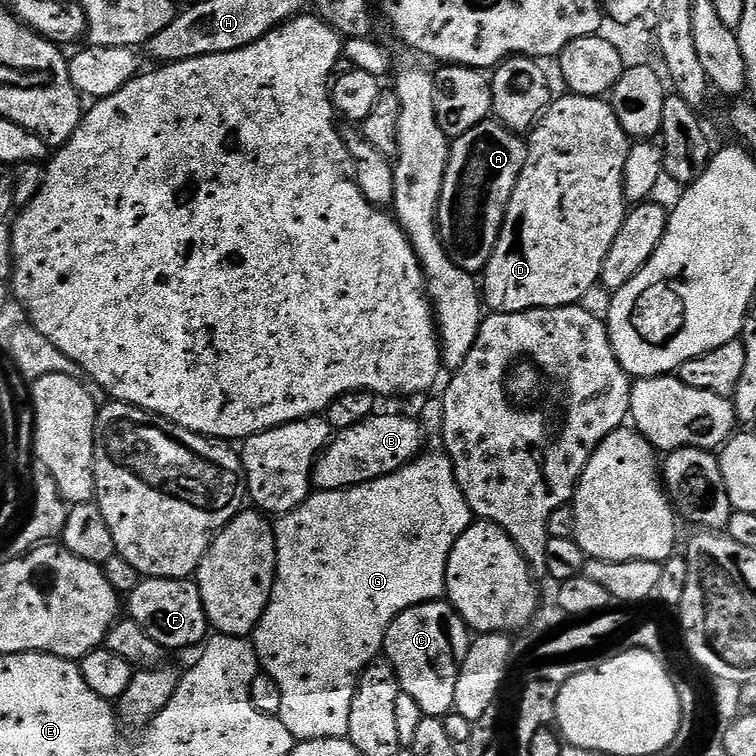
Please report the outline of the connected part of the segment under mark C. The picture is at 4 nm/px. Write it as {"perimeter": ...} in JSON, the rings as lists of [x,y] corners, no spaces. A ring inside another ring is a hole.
{"perimeter":[[[438,599],[402,613],[389,626],[382,652],[396,671],[401,692],[410,694],[425,716],[443,718],[454,709],[454,689],[458,687],[461,661],[458,653],[469,640],[470,629],[456,609],[443,599]]]}

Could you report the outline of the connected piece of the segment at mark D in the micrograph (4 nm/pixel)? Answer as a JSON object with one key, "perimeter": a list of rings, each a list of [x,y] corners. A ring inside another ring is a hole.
{"perimeter":[[[571,94],[553,99],[526,143],[528,161],[514,186],[494,254],[482,273],[482,300],[492,312],[579,305],[586,290],[597,287],[606,254],[610,254],[626,215],[624,171],[630,137],[622,130],[622,122],[618,122],[618,114],[614,114],[607,99]]]}

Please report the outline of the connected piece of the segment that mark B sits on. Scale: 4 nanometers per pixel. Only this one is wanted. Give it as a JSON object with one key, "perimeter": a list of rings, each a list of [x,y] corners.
{"perimeter":[[[373,414],[358,426],[336,432],[327,448],[320,453],[312,469],[312,482],[319,491],[342,490],[394,474],[425,451],[425,425],[408,416],[380,416]]]}

